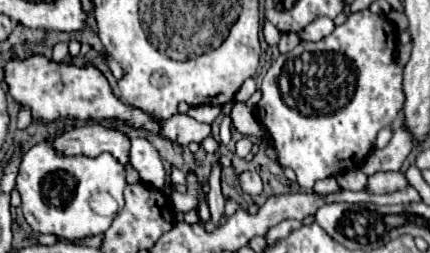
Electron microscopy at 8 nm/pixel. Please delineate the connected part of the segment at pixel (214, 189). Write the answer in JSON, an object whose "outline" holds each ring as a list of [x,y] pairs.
{"outline":[[[220,157],[218,164],[213,167],[211,171],[211,178],[209,178],[209,194],[207,194],[207,204],[209,204],[209,210],[211,210],[211,222],[203,224],[205,230],[213,230],[219,222],[219,218],[223,216],[223,208],[225,208],[225,198],[221,194],[221,182],[219,182],[219,173],[221,167],[230,167],[231,160],[226,157]]]}

